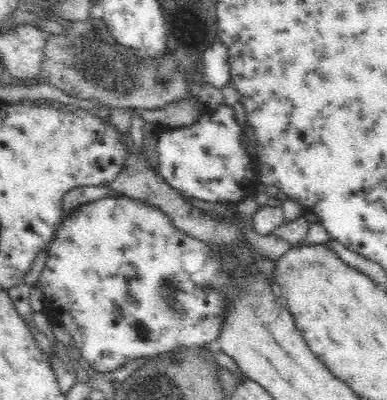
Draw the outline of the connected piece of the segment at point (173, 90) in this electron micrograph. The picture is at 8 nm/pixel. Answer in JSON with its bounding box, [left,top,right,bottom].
[39,17,187,108]

